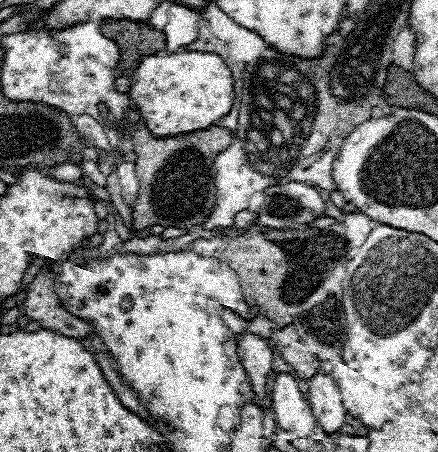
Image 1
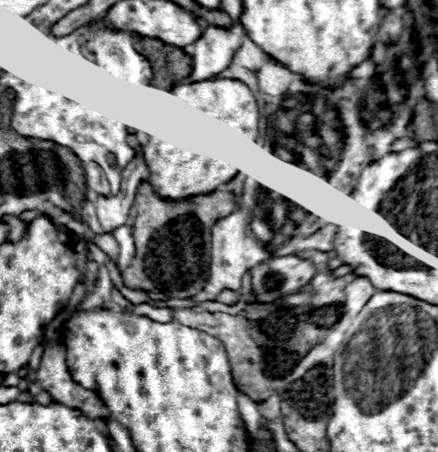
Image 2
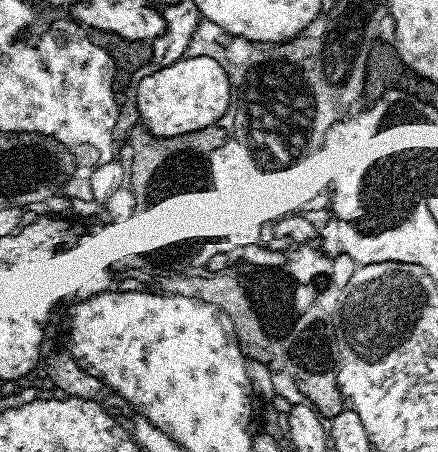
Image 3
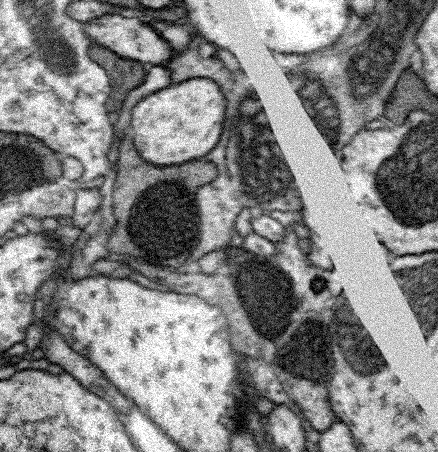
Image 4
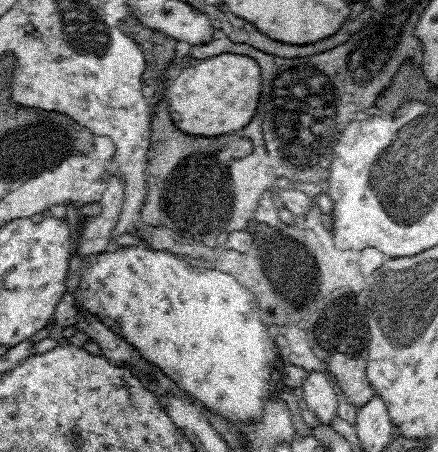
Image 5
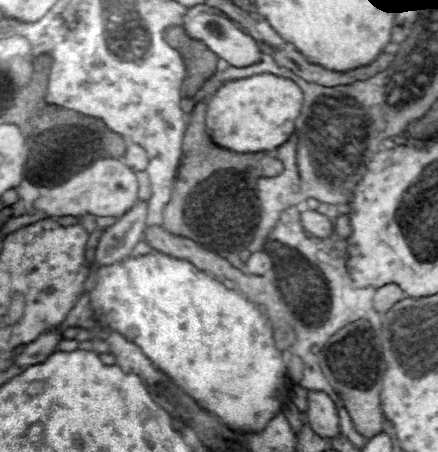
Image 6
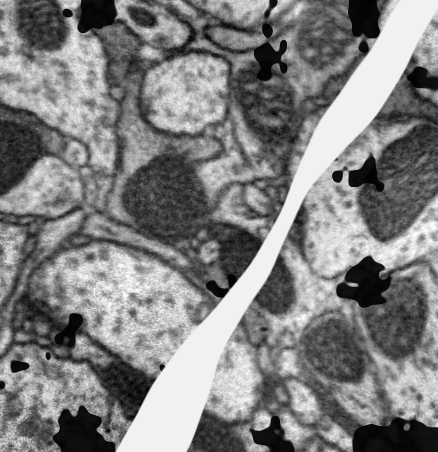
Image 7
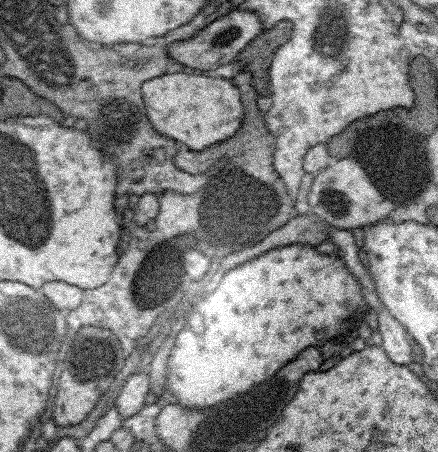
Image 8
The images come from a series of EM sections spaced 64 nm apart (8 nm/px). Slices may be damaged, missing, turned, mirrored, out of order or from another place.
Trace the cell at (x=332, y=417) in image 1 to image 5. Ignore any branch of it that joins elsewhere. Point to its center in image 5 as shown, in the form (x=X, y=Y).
(x=373, y=430)

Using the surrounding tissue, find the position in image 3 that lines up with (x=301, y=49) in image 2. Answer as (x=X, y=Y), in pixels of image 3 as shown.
(x=259, y=23)

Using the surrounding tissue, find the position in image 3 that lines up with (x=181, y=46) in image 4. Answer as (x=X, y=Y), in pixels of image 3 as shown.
(x=185, y=22)

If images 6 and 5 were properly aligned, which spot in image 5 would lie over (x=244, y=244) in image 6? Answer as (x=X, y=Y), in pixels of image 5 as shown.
(x=220, y=225)

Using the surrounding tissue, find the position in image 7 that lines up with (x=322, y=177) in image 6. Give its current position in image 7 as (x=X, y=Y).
(x=263, y=155)

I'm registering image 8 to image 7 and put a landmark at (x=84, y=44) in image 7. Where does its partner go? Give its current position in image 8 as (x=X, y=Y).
(x=291, y=59)

